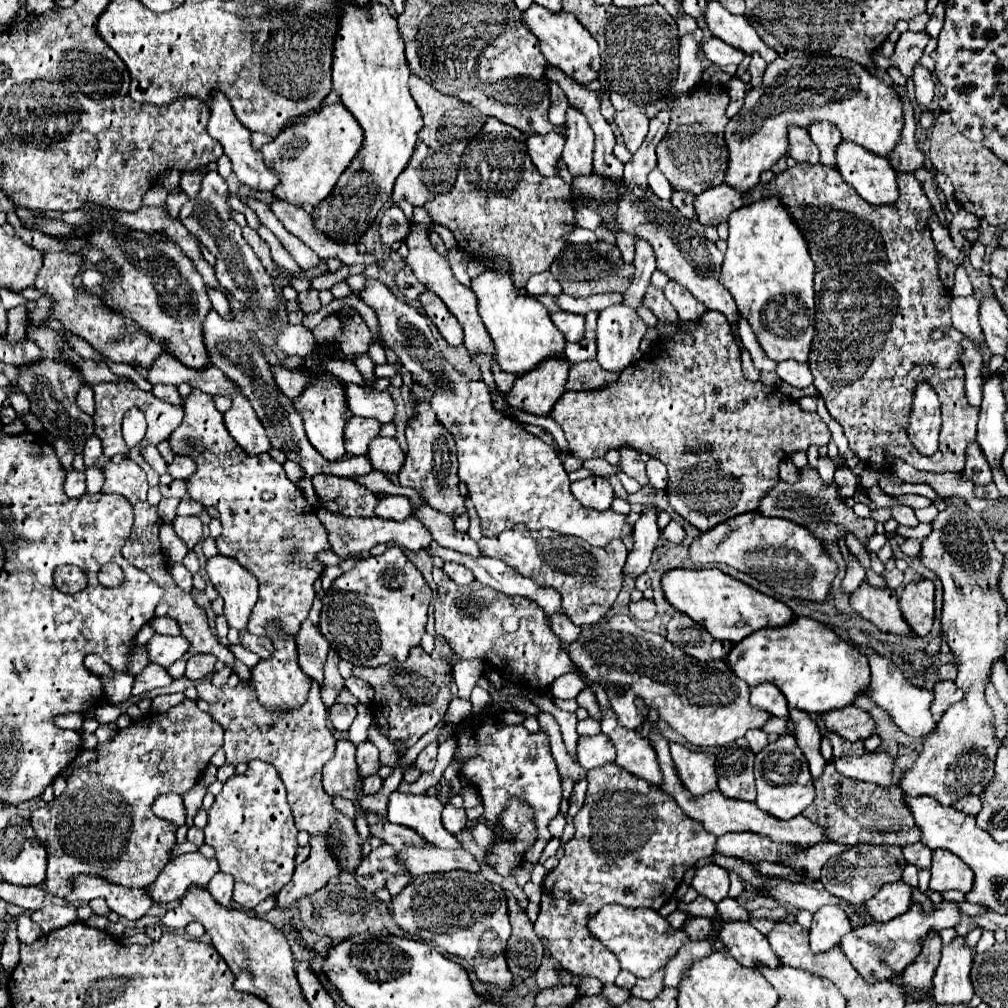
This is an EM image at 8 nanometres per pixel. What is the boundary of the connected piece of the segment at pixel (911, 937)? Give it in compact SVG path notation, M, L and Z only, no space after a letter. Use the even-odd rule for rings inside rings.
M944 902L940 906L934 906L934 912L930 916L924 916L920 906L912 906L906 914L896 916L888 922L872 922L872 924L860 926L860 928L852 928L852 932L848 932L848 936L844 936L840 946L846 952L852 966L868 982L890 980L894 974L904 972L904 968L918 956L920 946L922 946L920 942L926 938L928 928L936 928L938 932L942 928L952 928L958 924L958 916L960 916L960 910L958 910L956 902Z

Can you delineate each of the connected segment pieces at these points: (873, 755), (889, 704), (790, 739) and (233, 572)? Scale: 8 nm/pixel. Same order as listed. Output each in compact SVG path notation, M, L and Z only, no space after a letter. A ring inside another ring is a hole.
M886 750L866 752L864 756L848 756L848 758L832 758L836 770L844 776L852 776L854 780L874 780L880 786L890 786L894 778L896 758Z
M858 646L858 648L860 648L860 652L864 652L864 654L868 656L868 660L870 660L872 682L870 682L870 686L868 686L868 696L870 696L880 708L884 708L884 710L890 714L890 718L894 720L894 724L896 724L902 732L906 732L906 734L910 734L910 736L916 736L916 738L918 738L918 736L928 736L928 734L934 730L934 726L936 726L936 720L934 720L932 714L930 714L930 704L932 704L932 698L934 698L932 692L912 686L912 684L900 674L898 668L896 668L894 674L890 674L890 670L888 670L890 660L886 660L886 658L882 658L882 656L878 656L878 654L874 654L874 650L862 648L862 646Z
M792 734L780 736L776 742L768 744L760 754L756 754L754 772L756 772L756 790L758 790L756 804L758 804L758 808L780 820L798 816L816 798L816 790L812 784L812 776L808 772L808 764L804 760L802 750L796 746L796 740Z
M220 554L208 558L206 572L224 598L224 616L228 618L228 624L244 632L252 606L258 598L256 578L236 564L236 560Z

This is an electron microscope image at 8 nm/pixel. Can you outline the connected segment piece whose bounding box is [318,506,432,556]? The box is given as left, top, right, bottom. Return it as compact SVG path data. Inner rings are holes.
M324 506L318 508L318 518L322 520L322 524L328 528L328 540L332 544L332 550L338 556L346 556L346 554L358 554L364 550L370 550L376 544L398 544L404 546L412 552L418 552L422 548L426 548L432 542L432 536L428 532L428 528L424 528L424 524L420 524L416 520L416 516L410 516L408 520L402 522L392 522L392 520L382 520L382 518L346 518L346 516L336 516L332 512L326 512Z

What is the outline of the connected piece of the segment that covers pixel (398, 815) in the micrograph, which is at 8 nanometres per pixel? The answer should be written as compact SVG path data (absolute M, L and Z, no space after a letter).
M394 790L388 798L388 820L416 830L438 848L460 848L454 834L450 834L440 822L442 808L444 806L436 796L414 796Z

